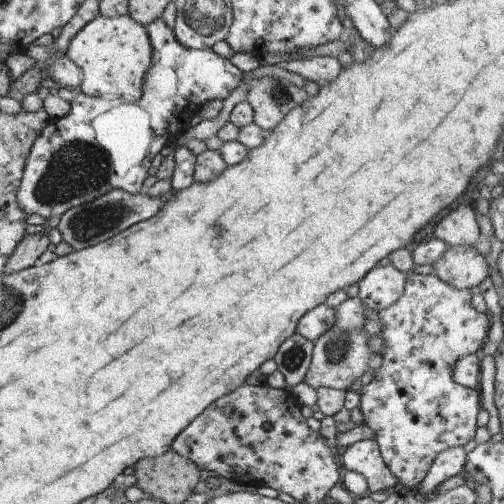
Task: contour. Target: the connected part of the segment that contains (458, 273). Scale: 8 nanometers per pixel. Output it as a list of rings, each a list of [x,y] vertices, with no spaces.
[[[456,246],[442,253],[433,268],[435,276],[445,284],[469,291],[484,282],[490,265],[473,246]]]

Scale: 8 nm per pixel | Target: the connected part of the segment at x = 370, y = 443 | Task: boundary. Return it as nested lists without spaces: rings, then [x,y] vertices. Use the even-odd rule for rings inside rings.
[[[368,438],[368,440],[354,442],[346,448],[342,462],[348,471],[360,473],[366,478],[368,494],[383,492],[386,489],[391,492],[400,486],[396,476],[392,475],[384,463],[375,440]]]

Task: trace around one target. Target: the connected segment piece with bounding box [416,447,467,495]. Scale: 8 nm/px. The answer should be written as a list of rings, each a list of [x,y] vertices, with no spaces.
[[[451,447],[445,449],[436,456],[426,478],[420,482],[417,493],[432,495],[439,484],[442,484],[453,476],[463,474],[467,462],[467,454],[463,447]]]

